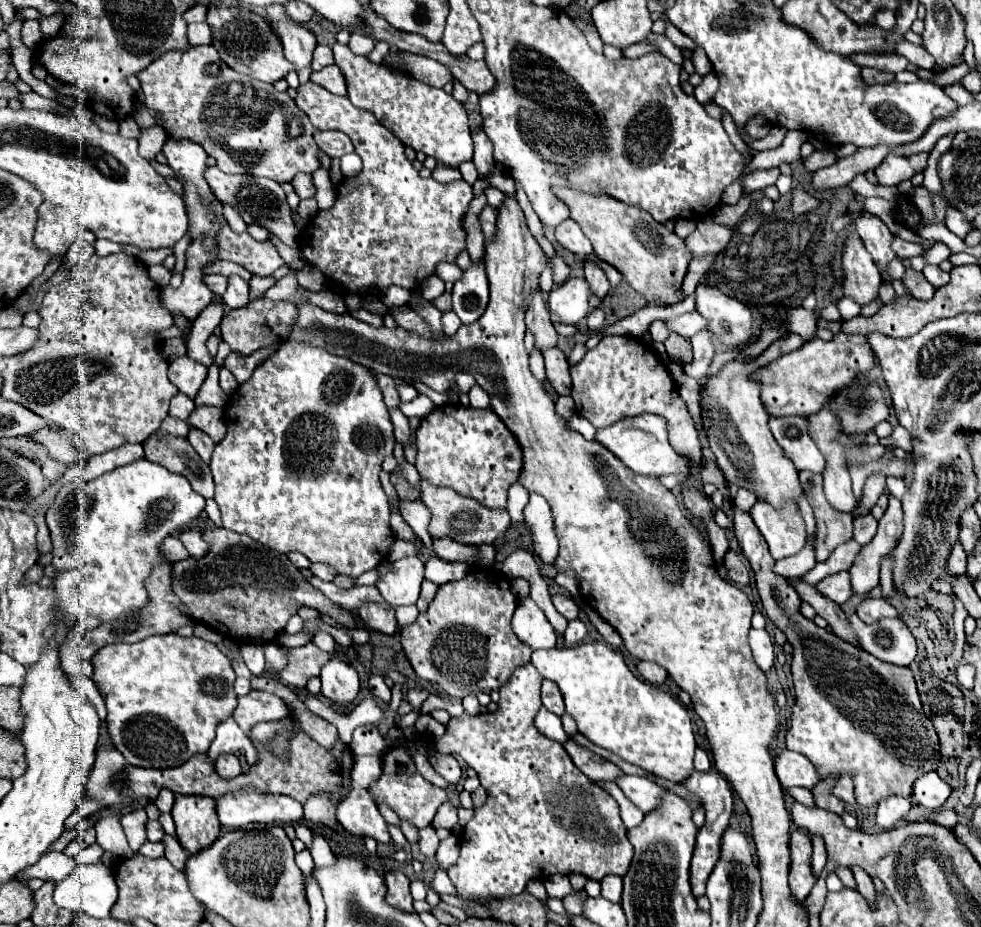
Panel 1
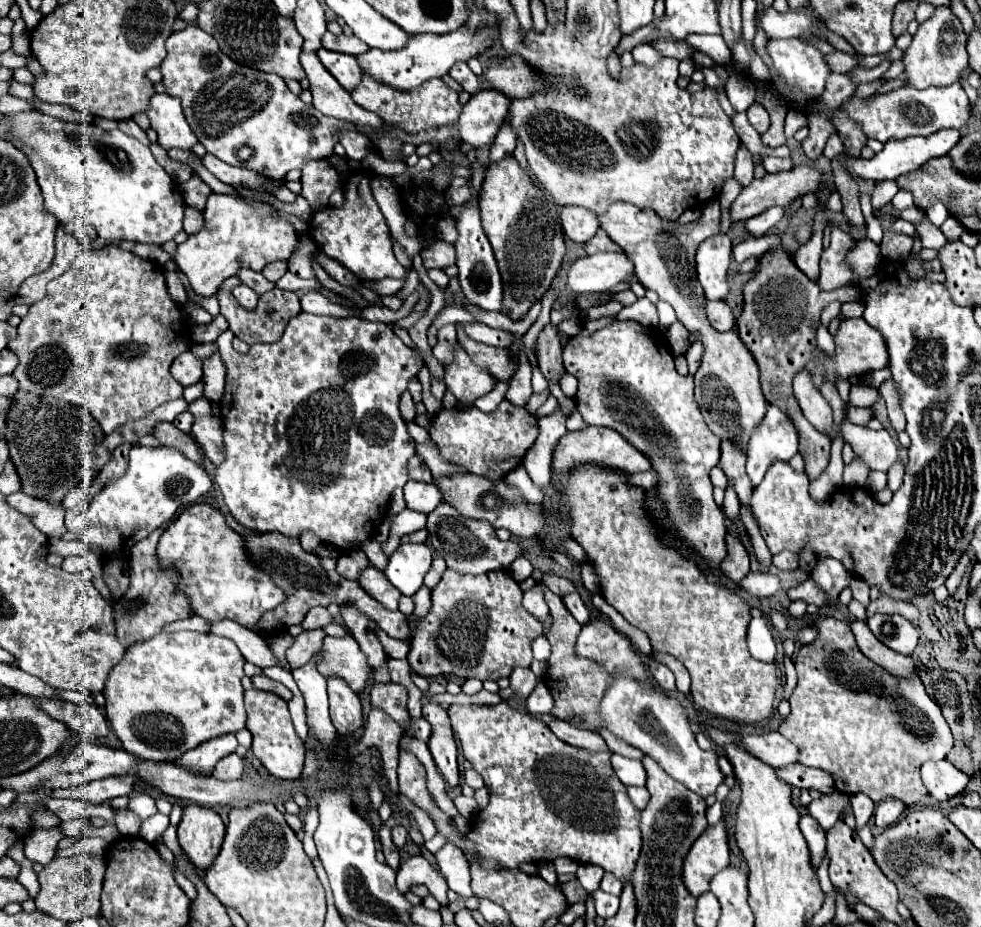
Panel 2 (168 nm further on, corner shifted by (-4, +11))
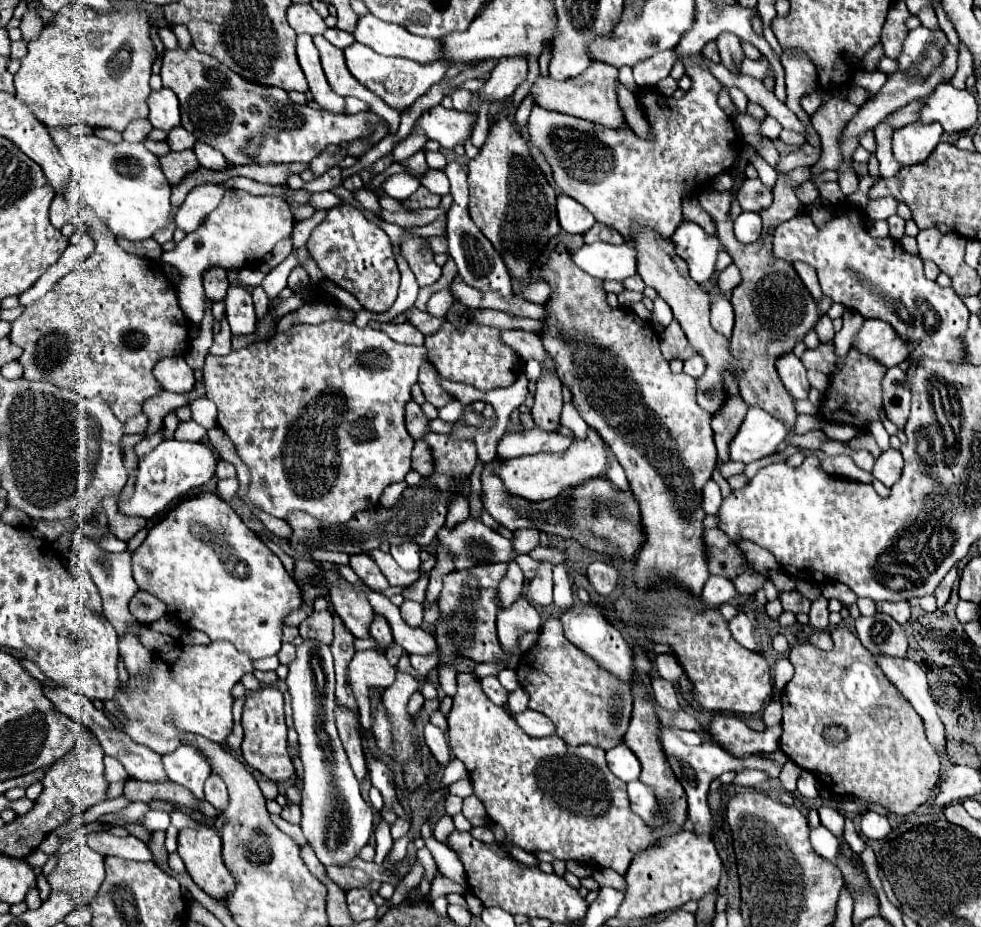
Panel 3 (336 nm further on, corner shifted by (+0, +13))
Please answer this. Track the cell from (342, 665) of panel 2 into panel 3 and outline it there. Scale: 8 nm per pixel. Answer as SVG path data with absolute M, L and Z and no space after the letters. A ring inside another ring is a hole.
M356 651L352 661L348 663L348 681L358 703L360 723L364 729L370 729L370 701L368 693L372 687L390 687L394 683L396 669L388 663L384 655L378 651Z

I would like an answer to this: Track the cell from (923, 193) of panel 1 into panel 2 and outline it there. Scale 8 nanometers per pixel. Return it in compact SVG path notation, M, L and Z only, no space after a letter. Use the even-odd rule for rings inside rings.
M934 203L934 207L930 207L930 209L926 211L926 215L930 217L930 221L932 221L936 227L940 227L950 213L946 211L946 207L944 207L942 203Z

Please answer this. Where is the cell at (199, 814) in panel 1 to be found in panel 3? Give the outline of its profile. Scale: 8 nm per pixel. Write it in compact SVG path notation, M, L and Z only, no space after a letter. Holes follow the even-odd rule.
M198 823L198 827L194 829L182 829L178 833L178 855L182 857L188 875L202 891L206 891L214 899L224 899L234 889L234 879L226 869L220 851L222 851L222 841L218 831L204 823Z

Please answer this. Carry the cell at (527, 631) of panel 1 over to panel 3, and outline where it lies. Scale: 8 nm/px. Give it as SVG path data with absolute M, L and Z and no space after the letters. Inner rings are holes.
M540 563L538 575L526 587L526 597L536 605L552 603L552 567L550 563Z

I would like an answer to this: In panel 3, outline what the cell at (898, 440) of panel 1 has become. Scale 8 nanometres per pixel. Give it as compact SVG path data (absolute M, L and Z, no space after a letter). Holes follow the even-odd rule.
M835 423L828 424L824 430L824 434L832 440L838 440L840 442L848 442L858 434L858 429L847 425L836 425Z

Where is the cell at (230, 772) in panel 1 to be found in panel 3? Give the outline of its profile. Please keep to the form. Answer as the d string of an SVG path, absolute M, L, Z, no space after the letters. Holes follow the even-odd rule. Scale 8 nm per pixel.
M212 773L208 777L206 787L204 787L204 795L206 795L206 801L212 803L218 811L224 811L226 809L226 805L228 805L226 783L224 783L224 779L218 773Z

